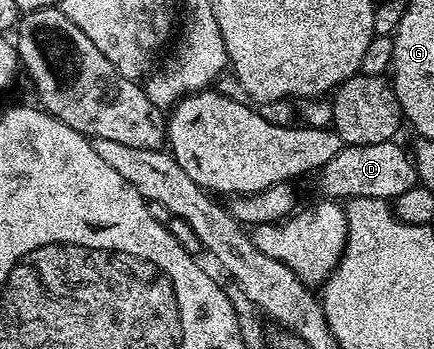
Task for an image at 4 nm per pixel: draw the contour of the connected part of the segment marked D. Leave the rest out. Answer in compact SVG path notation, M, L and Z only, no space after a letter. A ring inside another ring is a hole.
M395 140L382 143L372 143L369 146L344 145L318 171L320 189L328 199L374 199L375 201L391 202L406 191L415 189L418 185L416 164L412 161L412 154L407 148L396 145Z

